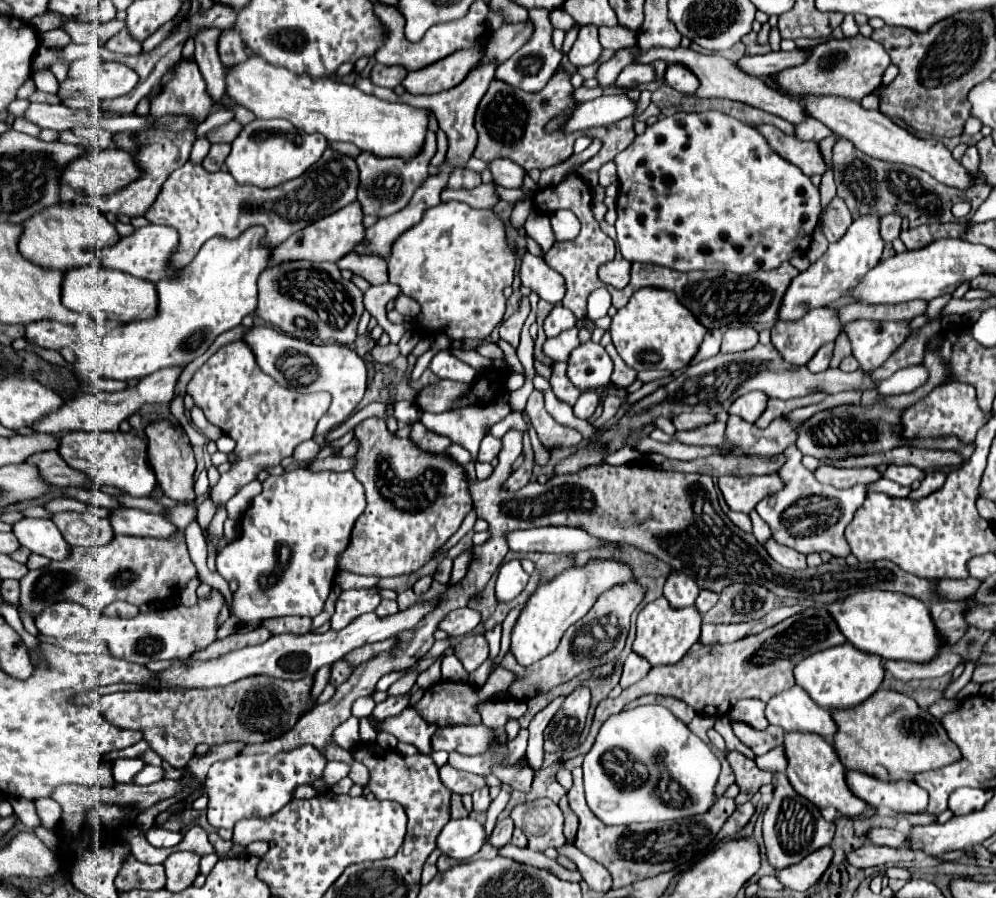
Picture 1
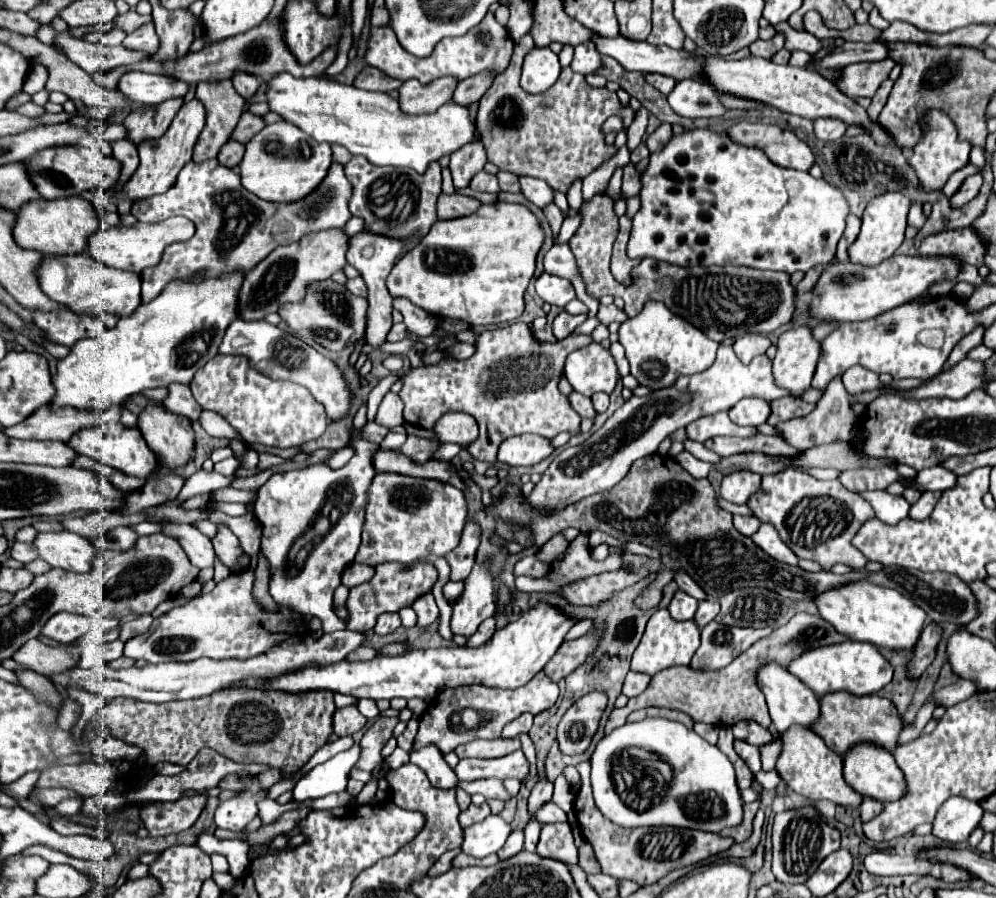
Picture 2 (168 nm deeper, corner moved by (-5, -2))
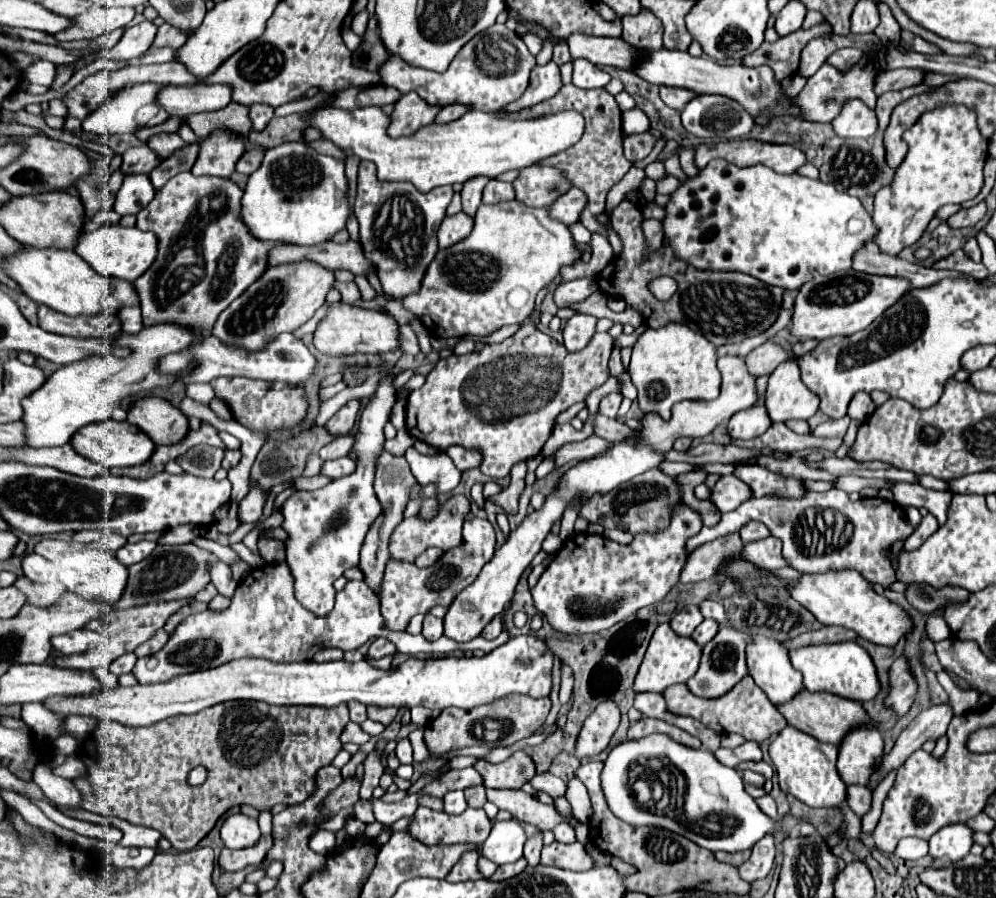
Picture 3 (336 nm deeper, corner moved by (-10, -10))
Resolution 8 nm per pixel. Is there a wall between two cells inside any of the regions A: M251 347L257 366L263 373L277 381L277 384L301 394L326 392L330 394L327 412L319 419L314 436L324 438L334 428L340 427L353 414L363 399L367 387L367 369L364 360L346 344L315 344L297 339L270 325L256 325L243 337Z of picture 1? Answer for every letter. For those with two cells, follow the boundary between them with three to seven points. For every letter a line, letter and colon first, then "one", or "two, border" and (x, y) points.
A: one

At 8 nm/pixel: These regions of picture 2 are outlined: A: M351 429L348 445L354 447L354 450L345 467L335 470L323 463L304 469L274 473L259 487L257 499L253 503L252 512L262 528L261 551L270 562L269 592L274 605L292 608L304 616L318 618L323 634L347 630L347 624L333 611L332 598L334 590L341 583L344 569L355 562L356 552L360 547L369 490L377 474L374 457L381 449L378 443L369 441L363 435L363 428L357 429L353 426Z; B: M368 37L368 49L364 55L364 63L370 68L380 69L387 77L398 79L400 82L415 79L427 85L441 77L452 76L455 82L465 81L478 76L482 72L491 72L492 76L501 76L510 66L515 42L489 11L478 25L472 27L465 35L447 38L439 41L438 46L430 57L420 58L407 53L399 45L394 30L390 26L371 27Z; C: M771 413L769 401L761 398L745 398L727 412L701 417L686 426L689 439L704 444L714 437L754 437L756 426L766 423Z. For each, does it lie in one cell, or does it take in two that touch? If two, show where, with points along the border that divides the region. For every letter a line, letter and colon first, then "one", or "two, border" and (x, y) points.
A: one
B: one
C: two, border (727, 412), (729, 418), (735, 424), (755, 426)

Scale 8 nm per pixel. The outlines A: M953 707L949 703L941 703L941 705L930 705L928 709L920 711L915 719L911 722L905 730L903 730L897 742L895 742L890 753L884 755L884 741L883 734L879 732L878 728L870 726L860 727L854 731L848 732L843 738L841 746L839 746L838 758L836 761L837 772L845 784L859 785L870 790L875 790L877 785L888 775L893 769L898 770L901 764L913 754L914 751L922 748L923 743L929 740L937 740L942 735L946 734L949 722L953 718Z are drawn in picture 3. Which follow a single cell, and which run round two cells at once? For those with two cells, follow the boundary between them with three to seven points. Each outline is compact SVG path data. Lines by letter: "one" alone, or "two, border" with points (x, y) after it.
A: two, border (884, 755), (879, 762), (878, 768), (870, 777), (869, 786)

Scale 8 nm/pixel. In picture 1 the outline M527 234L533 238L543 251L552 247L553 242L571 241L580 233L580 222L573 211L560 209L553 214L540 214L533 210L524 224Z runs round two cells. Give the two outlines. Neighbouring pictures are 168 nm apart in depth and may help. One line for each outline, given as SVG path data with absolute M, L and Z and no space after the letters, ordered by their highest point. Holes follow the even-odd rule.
M560 209L548 214L555 242L571 241L580 233L580 222L573 211Z
M533 210L529 217L527 217L524 227L527 234L541 247L543 255L545 251L552 247L552 243L555 242L548 214L540 214L539 211Z

